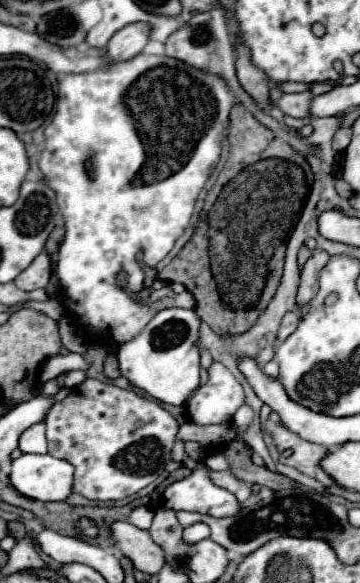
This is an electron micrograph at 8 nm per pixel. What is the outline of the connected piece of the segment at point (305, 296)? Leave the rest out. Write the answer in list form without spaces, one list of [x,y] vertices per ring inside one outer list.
[[[322,249],[312,251],[312,257],[306,261],[306,265],[302,269],[300,289],[298,289],[298,297],[296,297],[296,301],[300,305],[308,303],[318,293],[318,273],[328,263],[328,259],[330,259],[330,255],[326,251],[322,251]]]

